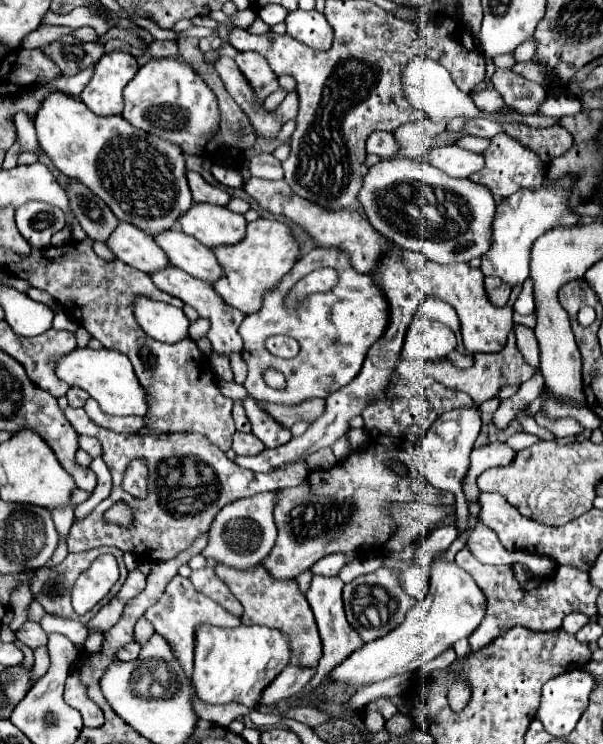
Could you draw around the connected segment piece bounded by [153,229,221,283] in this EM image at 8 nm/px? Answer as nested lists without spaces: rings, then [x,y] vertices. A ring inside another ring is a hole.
[[[181,229],[161,231],[153,235],[153,239],[167,253],[169,263],[183,269],[185,273],[209,283],[221,275],[221,267],[211,247],[203,247],[195,237],[183,233]]]

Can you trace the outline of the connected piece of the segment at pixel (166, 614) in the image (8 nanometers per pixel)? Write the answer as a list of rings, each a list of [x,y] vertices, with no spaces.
[[[177,575],[171,579],[171,583],[167,585],[163,597],[151,605],[143,617],[153,625],[153,629],[163,635],[169,645],[173,647],[175,655],[179,657],[183,669],[187,675],[191,675],[193,671],[193,639],[195,639],[195,627],[201,623],[211,623],[211,625],[219,625],[219,627],[237,627],[241,625],[239,617],[233,617],[231,613],[227,613],[223,607],[219,607],[215,601],[207,599],[205,595],[199,595],[193,585],[189,583],[189,579]]]

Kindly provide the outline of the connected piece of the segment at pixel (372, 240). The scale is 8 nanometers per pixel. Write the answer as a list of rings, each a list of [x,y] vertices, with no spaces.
[[[249,177],[245,181],[243,189],[259,203],[261,209],[267,209],[271,215],[277,215],[277,217],[287,217],[293,223],[297,223],[301,229],[305,229],[311,235],[315,247],[337,249],[337,251],[347,253],[349,261],[351,261],[351,267],[355,267],[359,273],[371,273],[375,263],[391,247],[391,243],[387,243],[387,239],[379,237],[377,231],[371,227],[371,223],[367,219],[363,219],[361,215],[347,213],[347,211],[345,213],[343,211],[327,211],[323,207],[315,207],[315,203],[295,195],[283,179],[267,181],[267,179]]]

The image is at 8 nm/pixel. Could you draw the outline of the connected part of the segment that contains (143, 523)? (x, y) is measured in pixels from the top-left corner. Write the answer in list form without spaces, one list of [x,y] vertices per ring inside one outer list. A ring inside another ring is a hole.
[[[65,409],[65,417],[73,425],[73,429],[79,435],[89,435],[99,439],[103,447],[103,461],[107,463],[111,477],[113,477],[113,489],[107,499],[103,499],[85,519],[79,519],[73,523],[67,545],[69,553],[81,553],[95,547],[111,545],[120,550],[135,553],[137,559],[175,559],[181,551],[191,547],[195,537],[205,533],[211,525],[213,515],[227,503],[249,497],[261,491],[275,491],[275,489],[287,489],[301,485],[307,475],[309,467],[305,461],[293,463],[285,469],[277,469],[271,473],[255,473],[245,467],[239,467],[235,461],[231,461],[219,447],[209,443],[199,433],[163,433],[163,435],[125,435],[115,433],[103,427],[97,427],[83,409]],[[145,457],[149,459],[149,497],[137,499],[127,493],[121,487],[123,471],[129,465],[131,459]],[[115,501],[125,501],[133,509],[135,515],[135,527],[133,529],[119,529],[103,523],[103,511],[107,511]]]

